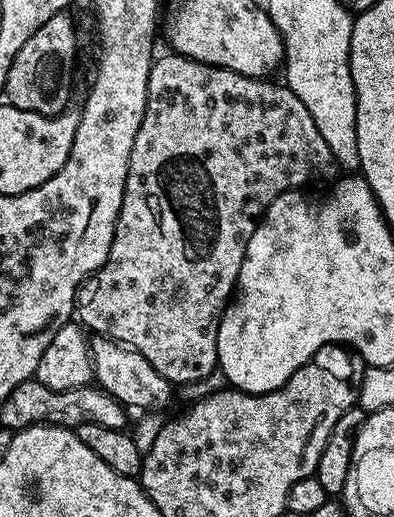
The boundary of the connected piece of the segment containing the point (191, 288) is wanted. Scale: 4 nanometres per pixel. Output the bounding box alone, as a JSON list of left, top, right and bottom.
[74,51,336,387]

